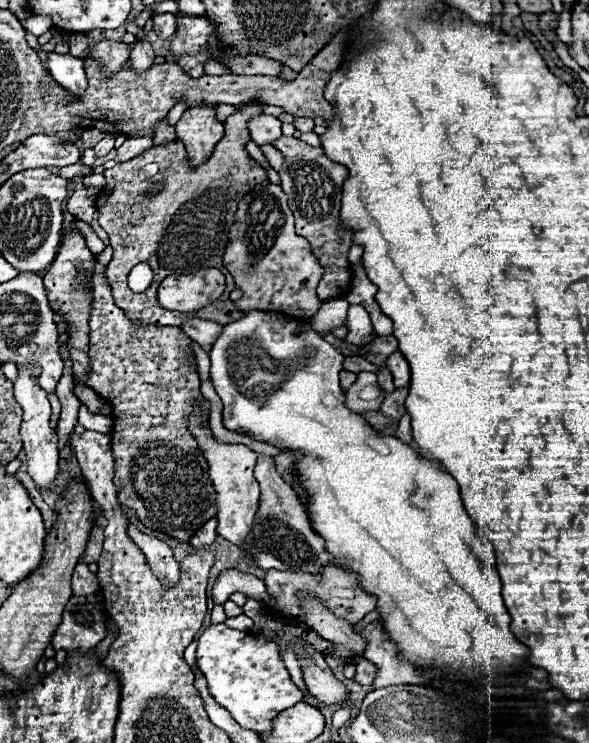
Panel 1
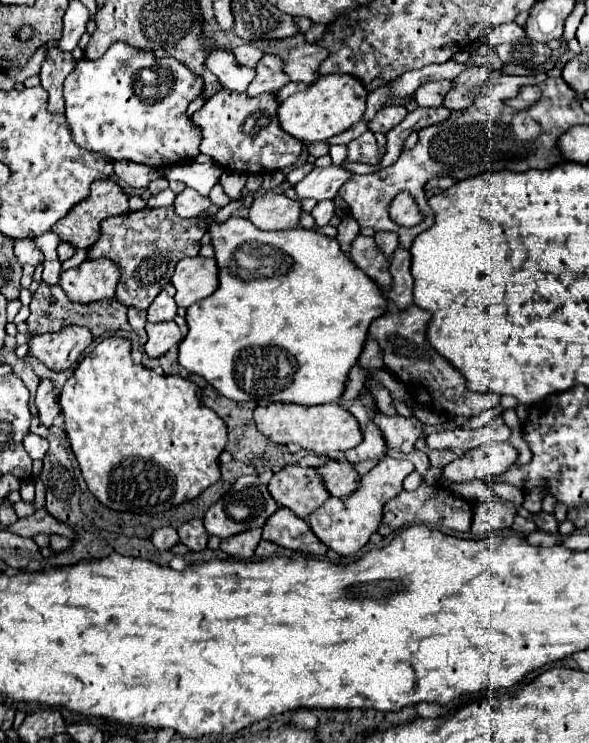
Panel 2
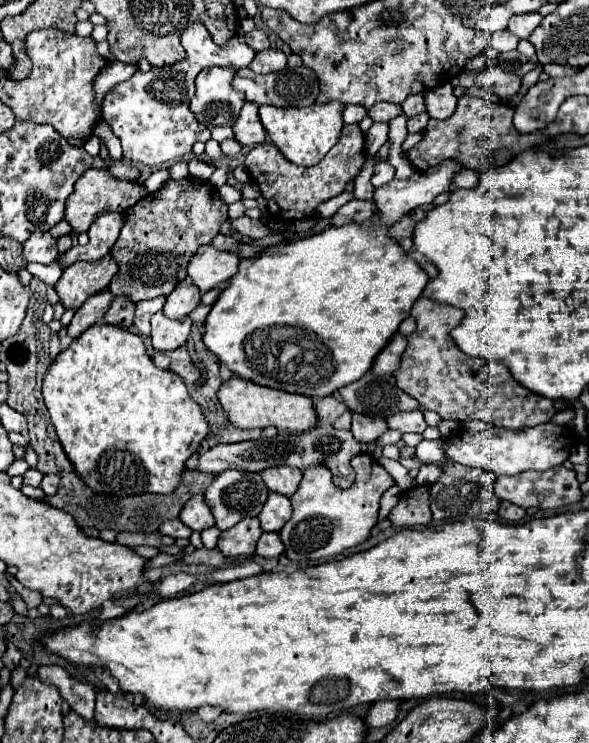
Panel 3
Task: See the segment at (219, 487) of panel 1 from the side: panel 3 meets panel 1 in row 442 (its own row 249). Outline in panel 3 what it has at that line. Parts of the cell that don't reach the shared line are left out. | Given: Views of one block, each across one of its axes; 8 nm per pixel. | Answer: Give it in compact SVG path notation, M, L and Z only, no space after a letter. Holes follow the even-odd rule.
M206 244L200 246L196 256L192 258L188 266L188 276L202 292L208 292L218 284L230 280L238 272L238 264L240 254L218 250L212 244Z

